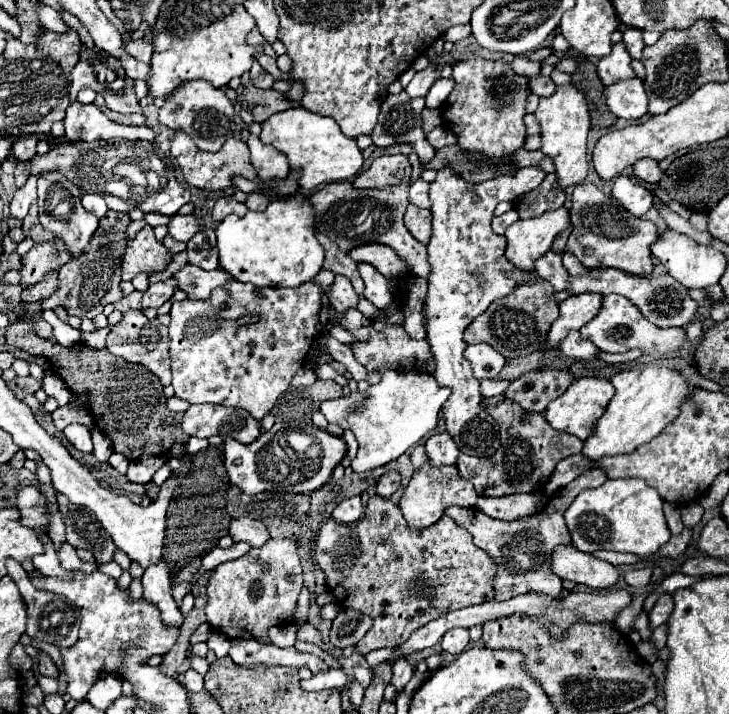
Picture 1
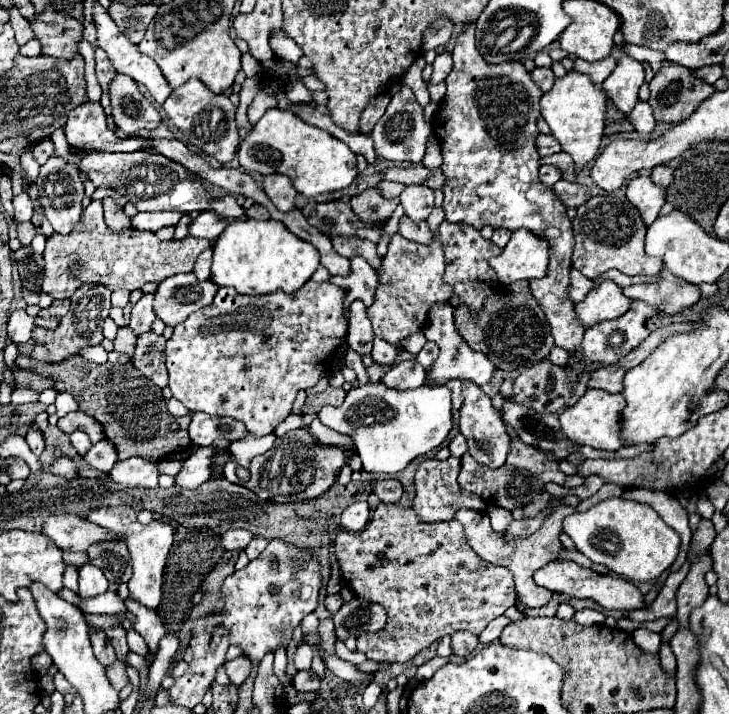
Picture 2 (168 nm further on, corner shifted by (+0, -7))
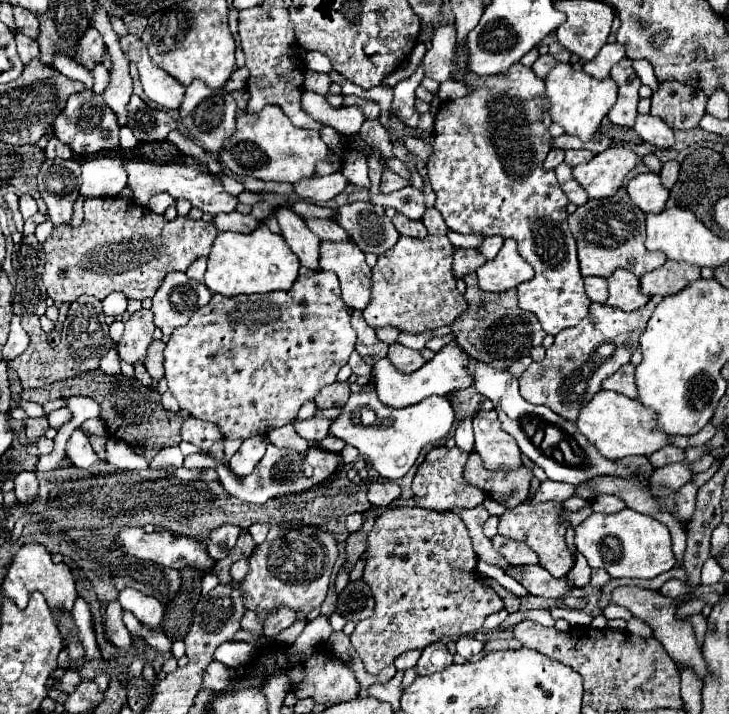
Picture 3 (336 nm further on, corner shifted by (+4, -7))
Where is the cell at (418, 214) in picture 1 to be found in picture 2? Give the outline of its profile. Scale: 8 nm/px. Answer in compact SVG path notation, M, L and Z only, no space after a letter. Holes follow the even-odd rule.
M403 215L401 221L399 221L399 233L401 233L405 239L417 241L417 243L431 243L431 239L433 239L433 233L429 231L427 221L415 223L415 221L411 221L407 215Z

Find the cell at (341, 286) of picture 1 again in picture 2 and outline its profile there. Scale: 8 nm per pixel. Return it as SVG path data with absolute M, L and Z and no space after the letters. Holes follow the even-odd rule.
M353 301L349 307L349 335L347 345L357 351L359 355L369 355L373 347L375 333L371 329L371 323L367 319L367 309L361 301Z

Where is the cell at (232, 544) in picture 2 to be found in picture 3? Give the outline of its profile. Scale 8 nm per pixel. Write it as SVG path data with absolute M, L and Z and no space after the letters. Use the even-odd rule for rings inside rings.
M221 525L221 527L213 529L211 535L209 535L209 545L207 545L209 555L215 561L223 559L227 555L227 551L235 545L239 533L241 533L241 529L235 527L235 525Z

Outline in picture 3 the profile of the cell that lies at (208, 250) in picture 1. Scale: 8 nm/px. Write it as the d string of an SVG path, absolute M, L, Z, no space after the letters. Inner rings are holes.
M199 257L191 263L191 267L185 271L191 279L195 281L203 281L203 275L205 275L205 263L207 263L207 257Z

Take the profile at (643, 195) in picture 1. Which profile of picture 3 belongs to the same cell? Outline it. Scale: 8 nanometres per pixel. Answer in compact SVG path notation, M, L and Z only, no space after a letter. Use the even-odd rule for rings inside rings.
M651 171L633 177L627 185L627 193L643 213L661 213L669 199L669 191L661 185L659 175Z

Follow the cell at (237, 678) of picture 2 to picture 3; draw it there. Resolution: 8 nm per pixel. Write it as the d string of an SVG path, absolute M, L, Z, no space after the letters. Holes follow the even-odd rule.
M213 661L213 663L207 667L207 671L205 671L203 687L221 693L221 691L227 689L227 685L233 681L233 675L235 675L233 669L229 669L227 665L223 665L223 663L219 663L219 661Z

